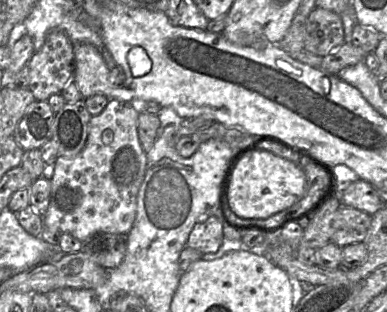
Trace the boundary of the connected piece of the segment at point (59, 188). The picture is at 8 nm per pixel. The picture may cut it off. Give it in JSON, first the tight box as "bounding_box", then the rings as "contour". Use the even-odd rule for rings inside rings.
{"bounding_box":[43,99,147,242],"contour":[[[110,99],[104,110],[92,116],[88,137],[82,151],[74,157],[58,156],[49,170],[51,196],[43,216],[45,227],[57,228],[84,242],[96,232],[127,235],[131,230],[137,209],[137,196],[143,182],[147,156],[138,138],[138,104],[146,102],[123,102]]]}

